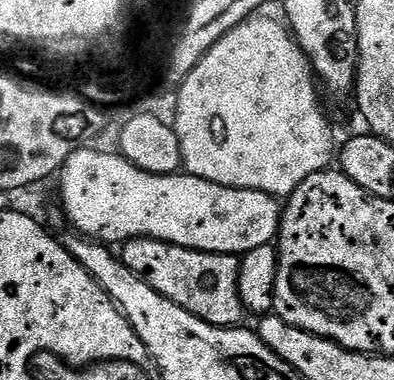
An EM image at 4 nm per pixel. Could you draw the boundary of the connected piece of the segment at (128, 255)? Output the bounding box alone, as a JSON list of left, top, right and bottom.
[119,238,247,326]

